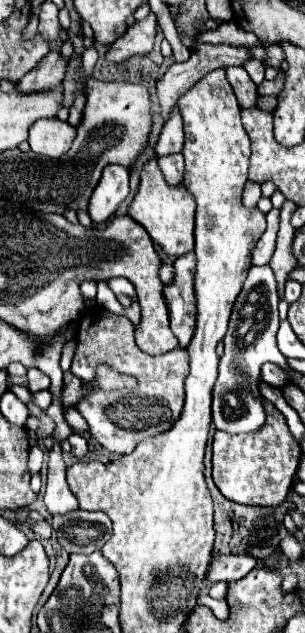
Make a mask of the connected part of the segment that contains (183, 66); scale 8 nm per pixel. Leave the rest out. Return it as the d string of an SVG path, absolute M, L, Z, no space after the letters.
M199 43L195 45L199 49L193 49L191 57L185 61L185 63L173 63L167 73L157 81L157 99L159 99L159 107L161 107L161 117L163 121L169 121L171 117L171 111L173 107L177 105L179 97L189 91L189 87L193 87L203 75L207 75L209 71L213 69L219 69L219 67L231 67L231 65L245 65L249 59L253 59L251 51L245 49L245 47L231 47L231 45L205 45L205 43Z

